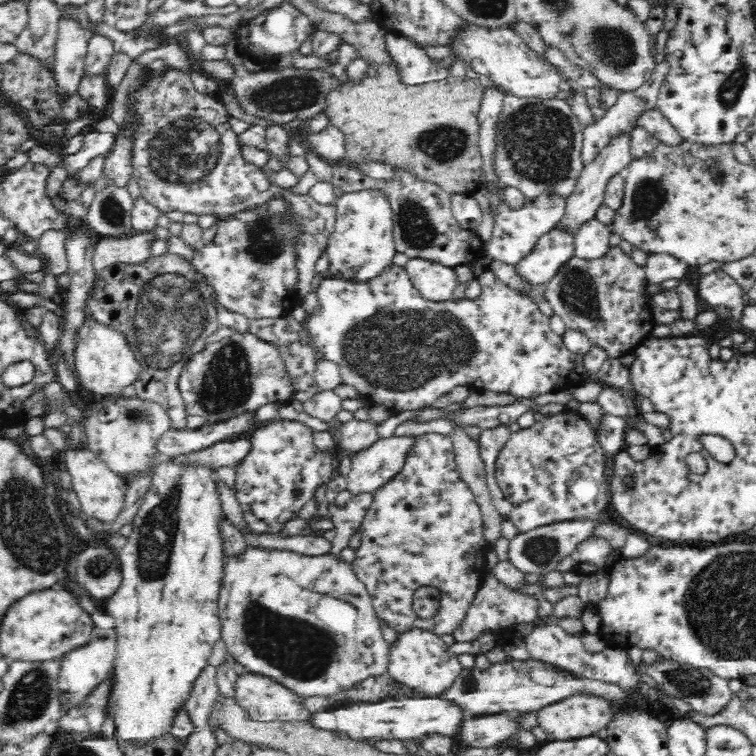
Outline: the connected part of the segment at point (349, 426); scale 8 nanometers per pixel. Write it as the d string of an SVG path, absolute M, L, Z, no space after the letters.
M353 419L340 426L339 446L353 453L369 448L378 439L377 425L369 421Z

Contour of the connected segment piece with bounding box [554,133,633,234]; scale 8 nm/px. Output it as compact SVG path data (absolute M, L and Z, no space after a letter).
M622 133L612 138L609 145L600 150L598 156L582 169L582 174L578 179L578 184L576 184L576 190L565 200L564 216L556 222L554 229L560 229L560 231L574 234L584 222L595 218L596 211L600 208L600 204L604 200L608 178L614 176L614 174L618 174L632 161L633 156L630 154L629 133Z

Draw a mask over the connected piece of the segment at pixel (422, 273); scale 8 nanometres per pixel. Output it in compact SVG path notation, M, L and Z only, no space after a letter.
M421 258L409 259L404 267L414 288L429 301L445 303L452 300L452 294L460 284L455 267Z

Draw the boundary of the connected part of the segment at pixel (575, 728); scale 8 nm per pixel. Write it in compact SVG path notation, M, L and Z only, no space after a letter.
M574 695L556 704L536 711L537 726L546 731L548 740L576 740L585 736L592 736L606 728L613 719L610 703L606 699L590 695Z

